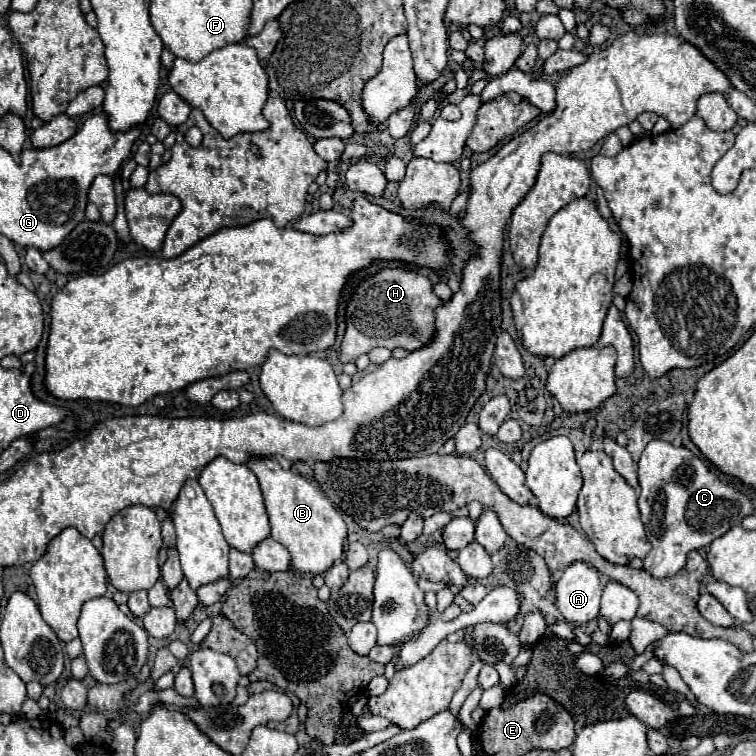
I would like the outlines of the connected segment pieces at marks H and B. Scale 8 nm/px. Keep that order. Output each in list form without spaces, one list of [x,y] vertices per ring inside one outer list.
[[[381,268],[377,274],[367,276],[359,282],[355,292],[351,294],[351,300],[345,308],[345,336],[341,342],[341,362],[355,362],[361,354],[367,354],[375,346],[385,346],[389,350],[401,346],[407,352],[413,352],[417,348],[423,348],[429,344],[433,336],[433,310],[441,304],[441,300],[431,290],[431,280],[425,278],[419,272],[405,270],[405,268]]]
[[[253,458],[249,468],[257,476],[263,490],[265,510],[271,522],[271,538],[281,542],[291,552],[291,566],[297,572],[311,576],[323,574],[343,554],[347,538],[347,524],[343,516],[335,510],[333,502],[321,492],[319,486],[293,470],[283,470],[275,458]]]

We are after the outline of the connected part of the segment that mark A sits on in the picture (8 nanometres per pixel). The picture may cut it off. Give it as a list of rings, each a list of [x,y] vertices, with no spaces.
[[[573,562],[557,580],[557,610],[573,626],[585,626],[599,616],[601,582],[599,572],[585,564]]]

